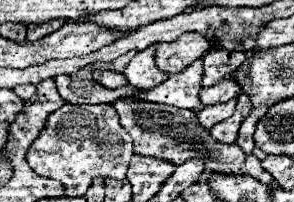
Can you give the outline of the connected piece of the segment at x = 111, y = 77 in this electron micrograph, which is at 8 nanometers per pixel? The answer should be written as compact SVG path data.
M95 70L93 72L93 78L103 84L105 88L119 88L119 86L125 86L127 80L123 74L117 74L113 70Z

